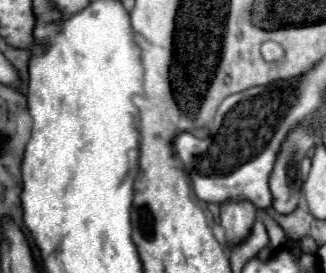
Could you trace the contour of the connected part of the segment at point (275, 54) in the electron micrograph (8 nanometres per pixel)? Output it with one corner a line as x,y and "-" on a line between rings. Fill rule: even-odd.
265,42
265,44
261,46
261,54
263,54
263,58
265,58
267,62
277,62
277,60
281,60
281,58
285,56
285,50
283,50
283,46
277,44
277,42

